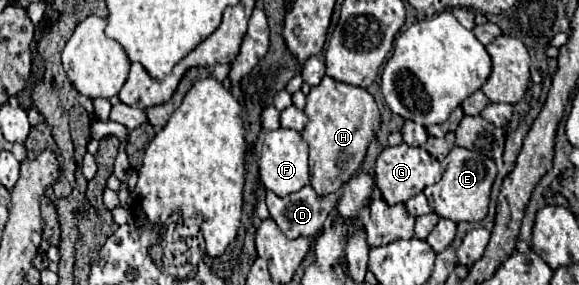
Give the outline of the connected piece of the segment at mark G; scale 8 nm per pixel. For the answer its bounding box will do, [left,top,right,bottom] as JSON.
[374,142,442,204]

